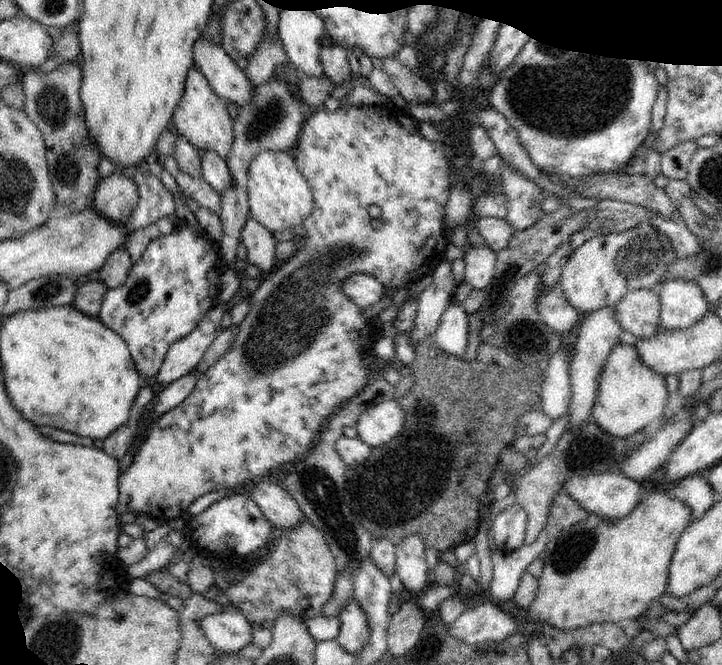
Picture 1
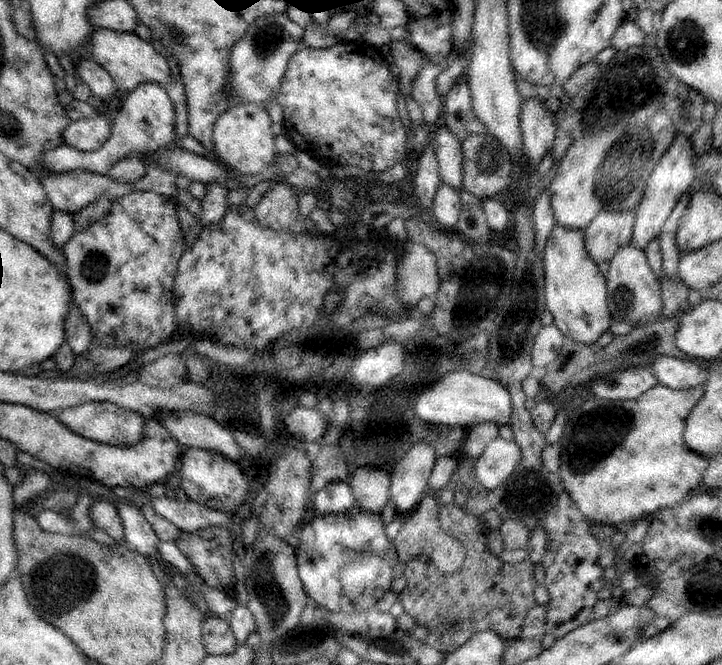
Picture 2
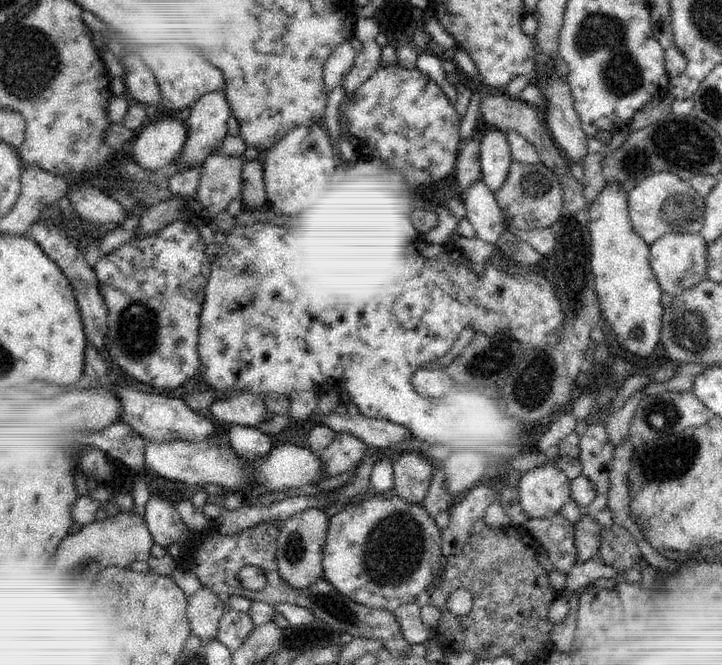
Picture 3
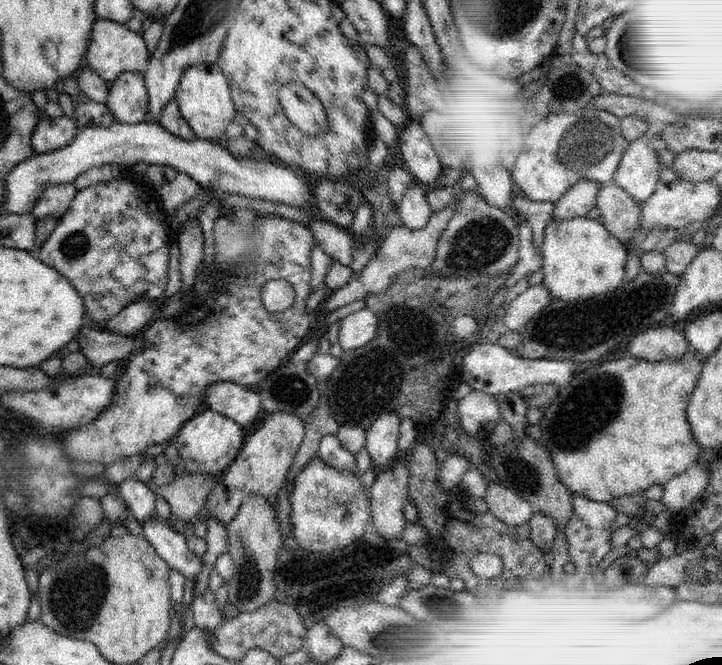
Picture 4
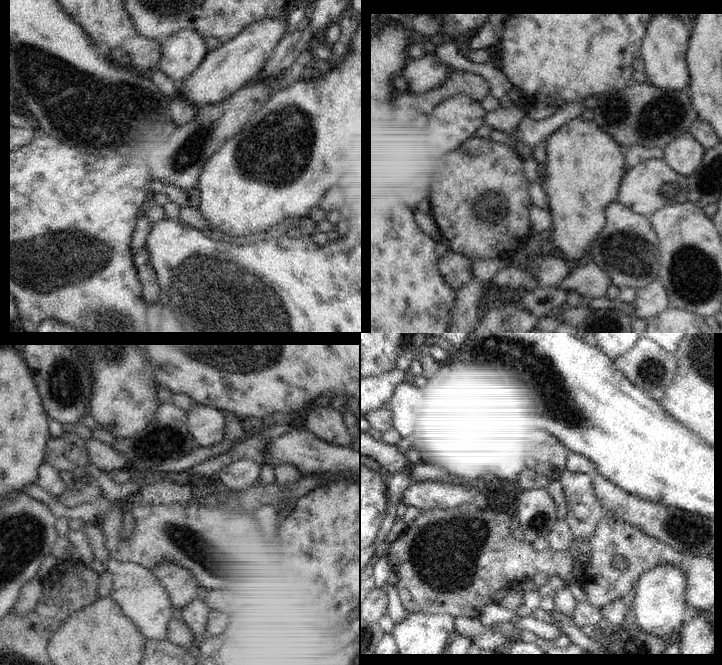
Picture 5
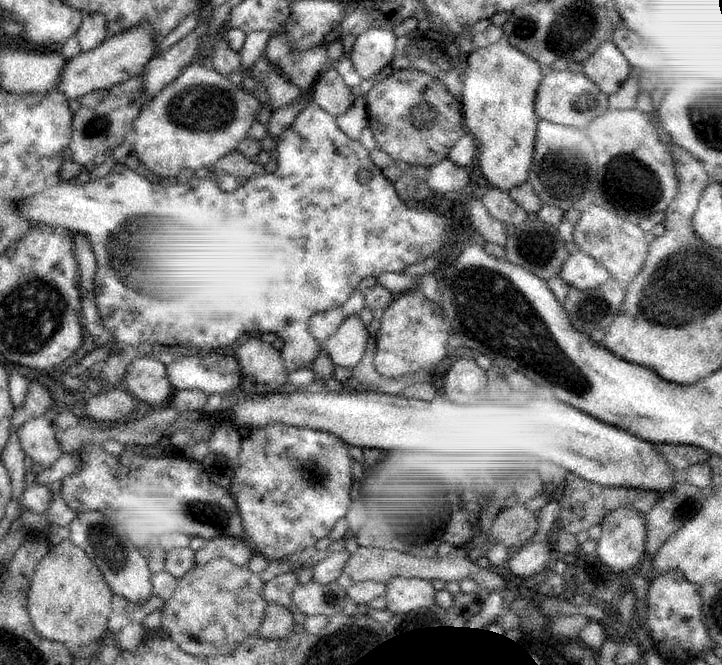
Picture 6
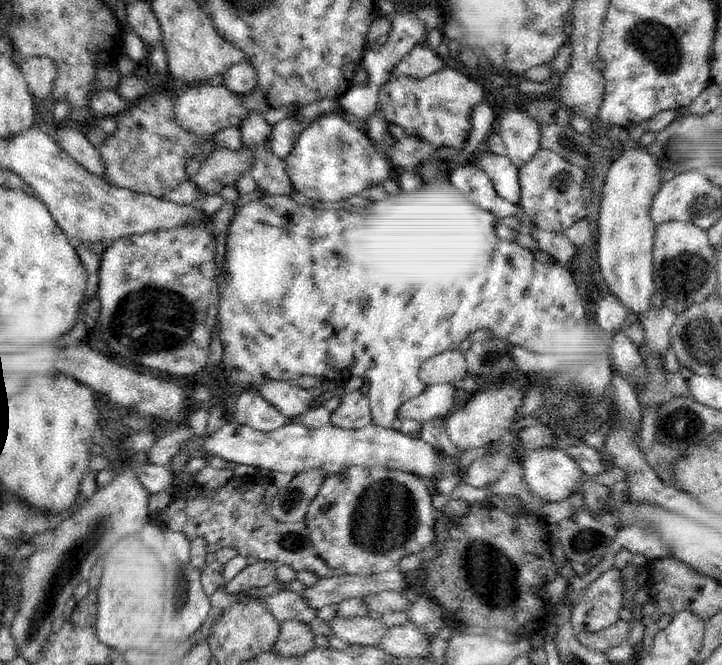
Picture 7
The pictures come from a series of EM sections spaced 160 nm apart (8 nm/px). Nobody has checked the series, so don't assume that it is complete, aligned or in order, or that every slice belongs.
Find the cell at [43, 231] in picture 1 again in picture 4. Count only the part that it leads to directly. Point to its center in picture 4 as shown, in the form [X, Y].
[207, 165]

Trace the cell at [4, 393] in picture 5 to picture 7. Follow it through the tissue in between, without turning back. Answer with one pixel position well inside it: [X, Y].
[36, 444]

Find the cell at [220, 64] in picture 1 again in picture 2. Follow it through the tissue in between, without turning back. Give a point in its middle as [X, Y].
[112, 12]

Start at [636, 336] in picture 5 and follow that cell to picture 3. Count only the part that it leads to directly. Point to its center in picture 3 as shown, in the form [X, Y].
[721, 392]

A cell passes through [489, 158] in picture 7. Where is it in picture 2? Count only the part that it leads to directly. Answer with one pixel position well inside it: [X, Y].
[446, 208]

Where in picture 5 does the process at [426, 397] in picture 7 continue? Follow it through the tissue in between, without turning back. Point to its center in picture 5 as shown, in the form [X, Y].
[410, 405]

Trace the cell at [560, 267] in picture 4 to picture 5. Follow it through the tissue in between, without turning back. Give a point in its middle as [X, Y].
[584, 164]

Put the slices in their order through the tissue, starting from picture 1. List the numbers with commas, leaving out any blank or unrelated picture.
1, 4, 2, 3, 7, 6, 5

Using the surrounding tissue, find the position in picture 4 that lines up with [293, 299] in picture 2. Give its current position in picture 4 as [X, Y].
[281, 286]

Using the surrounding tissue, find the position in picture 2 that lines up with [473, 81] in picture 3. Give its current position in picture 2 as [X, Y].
[413, 63]

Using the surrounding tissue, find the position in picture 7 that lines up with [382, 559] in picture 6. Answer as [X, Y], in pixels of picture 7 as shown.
[449, 610]

